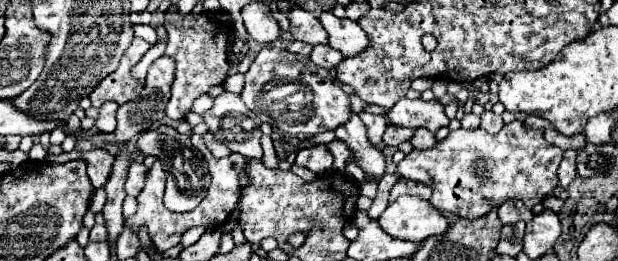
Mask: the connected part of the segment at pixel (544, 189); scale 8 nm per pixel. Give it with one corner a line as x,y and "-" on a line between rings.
520,121
506,123
496,135
486,133
482,129
466,131
450,131
450,135
444,141
438,141
432,149
412,149
400,163
398,163
398,173
400,177
420,181
432,187
432,197
430,205
436,207
438,211
450,211
466,219
474,219
480,215
486,215
492,207
502,205
506,199
520,199
528,209
532,209
536,203
542,203
544,197
552,195
552,189
558,185
556,181
556,171
562,161
562,149
548,145
542,137
542,131
528,129

